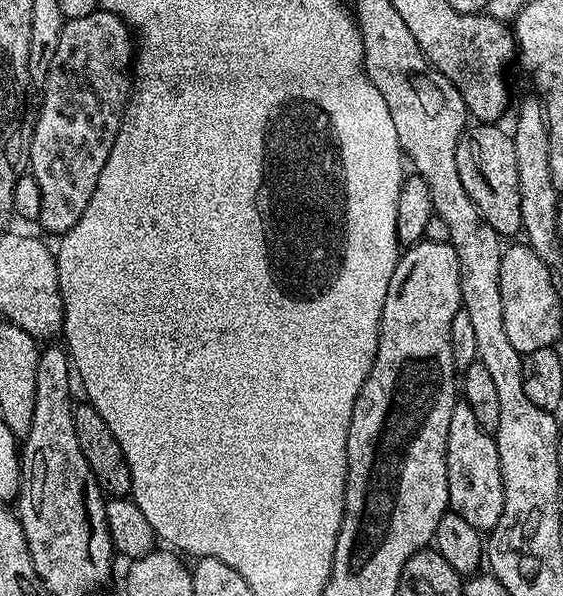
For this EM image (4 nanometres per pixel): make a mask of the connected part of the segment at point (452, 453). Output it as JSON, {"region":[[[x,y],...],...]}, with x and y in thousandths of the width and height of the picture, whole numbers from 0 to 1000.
{"region":[[[810,671],[805,696],[798,696],[798,737],[794,738],[794,795],[798,797],[798,854],[819,864],[833,884],[853,891],[877,888],[893,856],[893,799],[883,763],[877,732],[847,710],[829,674]]]}

